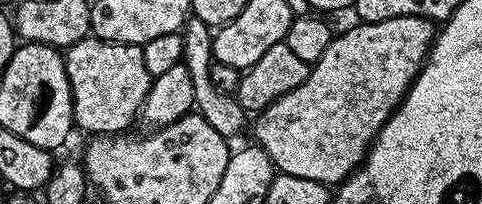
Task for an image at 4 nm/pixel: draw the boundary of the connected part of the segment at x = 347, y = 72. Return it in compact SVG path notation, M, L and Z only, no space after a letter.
M400 16L399 18L387 18L383 22L371 22L370 24L357 22L354 25L354 28L349 28L346 32L338 31L334 35L327 50L323 50L323 58L319 58L317 63L310 67L309 77L307 82L303 82L303 86L295 86L295 90L291 90L291 94L283 94L283 98L271 102L271 106L267 106L256 117L257 125L253 128L254 134L257 135L256 143L269 155L273 167L278 173L295 178L311 178L311 182L319 182L326 186L337 186L348 180L350 175L361 167L365 155L369 153L369 145L377 139L377 131L382 128L386 118L393 113L393 109L400 104L401 99L409 91L409 86L416 78L428 53L429 45L435 39L434 21L427 20L423 16Z

